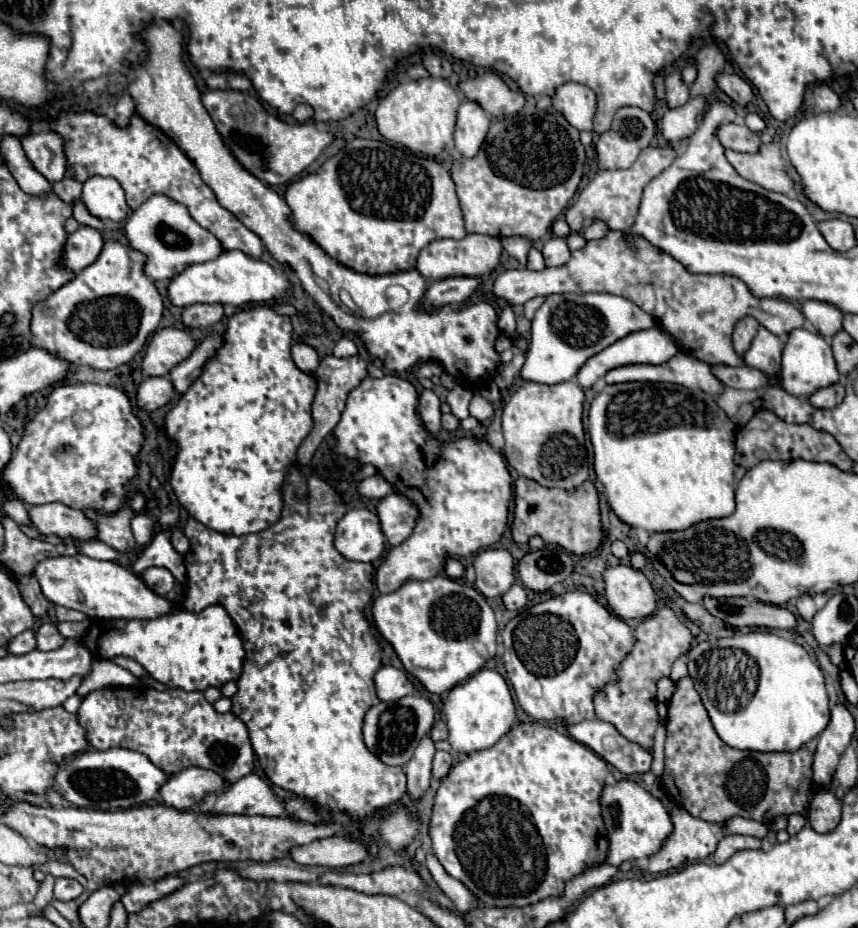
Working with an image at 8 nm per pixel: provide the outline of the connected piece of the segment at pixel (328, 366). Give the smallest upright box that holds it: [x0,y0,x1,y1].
[297,355,367,465]

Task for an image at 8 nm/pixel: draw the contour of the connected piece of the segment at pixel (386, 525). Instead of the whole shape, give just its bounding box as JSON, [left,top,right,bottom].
[375,493,417,547]

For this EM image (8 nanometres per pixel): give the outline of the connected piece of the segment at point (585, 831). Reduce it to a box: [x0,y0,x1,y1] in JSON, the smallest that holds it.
[429,723,609,907]

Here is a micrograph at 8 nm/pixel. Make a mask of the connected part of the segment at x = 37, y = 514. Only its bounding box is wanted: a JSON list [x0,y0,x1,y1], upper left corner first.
[29,505,95,541]

